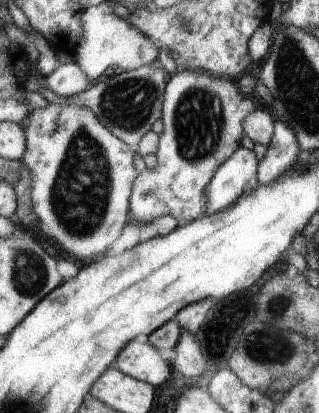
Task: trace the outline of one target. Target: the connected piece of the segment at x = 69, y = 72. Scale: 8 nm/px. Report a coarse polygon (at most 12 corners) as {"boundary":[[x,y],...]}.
{"boundary":[[77,63],[58,64],[45,85],[68,99],[93,84]]}

